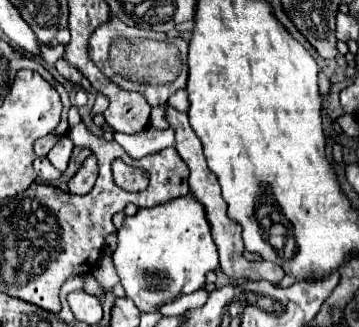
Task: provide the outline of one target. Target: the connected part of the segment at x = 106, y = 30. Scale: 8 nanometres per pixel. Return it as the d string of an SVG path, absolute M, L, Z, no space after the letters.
M110 19L108 23L100 25L92 37L90 37L90 47L88 47L88 53L90 53L90 59L100 67L104 69L104 61L108 61L108 45L112 45L112 37L116 37L114 33L114 21Z

